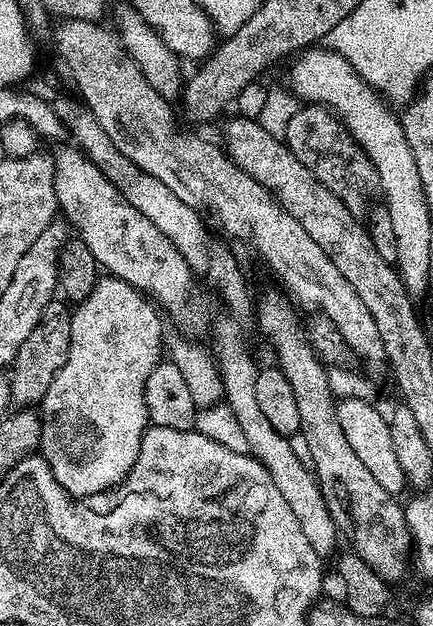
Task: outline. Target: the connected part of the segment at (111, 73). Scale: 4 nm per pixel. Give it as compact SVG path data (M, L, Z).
M68 18L58 23L55 30L55 46L59 49L61 57L67 61L67 66L71 69L71 78L75 81L78 97L82 103L91 110L97 122L105 128L105 132L113 144L141 170L146 170L157 180L161 180L170 191L174 192L178 199L185 204L194 206L197 211L203 212L209 208L215 213L215 218L219 222L227 222L223 230L231 238L248 238L255 245L255 250L267 261L268 266L277 277L283 281L282 289L304 311L315 310L322 317L327 318L343 338L343 343L347 345L348 351L360 354L367 362L384 361L383 345L381 344L381 332L377 332L377 324L373 316L369 316L369 308L361 304L361 296L353 292L353 284L341 276L341 271L337 269L337 264L325 256L321 244L289 216L285 207L275 199L275 195L269 193L266 188L249 172L245 172L233 159L227 157L226 149L222 145L210 142L207 138L202 138L199 134L190 134L190 129L181 127L175 123L177 114L171 111L172 103L168 99L162 98L155 91L153 84L145 80L141 68L127 54L123 43L110 29L109 31L99 22L86 22L76 18Z

